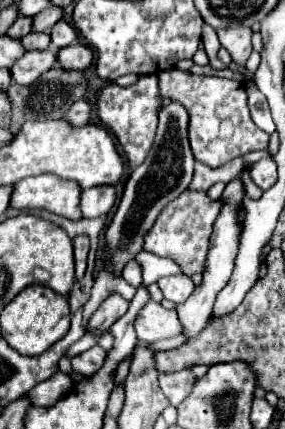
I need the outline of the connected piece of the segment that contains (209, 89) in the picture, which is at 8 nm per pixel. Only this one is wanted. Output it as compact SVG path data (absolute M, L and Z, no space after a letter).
M169 69L159 73L159 95L181 103L189 113L189 141L197 161L219 167L249 151L263 150L268 146L269 135L259 129L249 115L247 93L241 81L191 75L181 69Z

